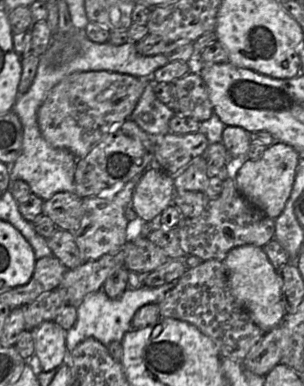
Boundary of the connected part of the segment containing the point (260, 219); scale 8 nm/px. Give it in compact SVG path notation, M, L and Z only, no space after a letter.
M227 177L223 181L221 194L210 199L207 207L197 217L182 217L178 227L180 245L186 255L204 261L223 261L228 252L239 246L254 245L264 247L274 238L275 220L252 205L237 189L235 180Z

